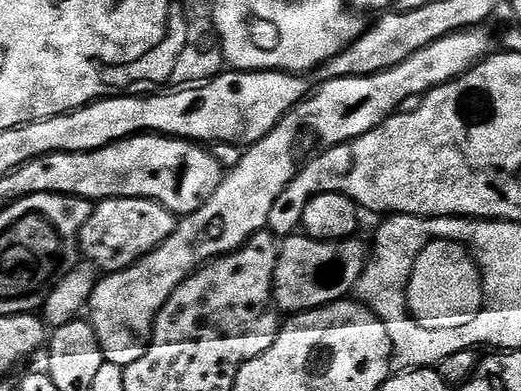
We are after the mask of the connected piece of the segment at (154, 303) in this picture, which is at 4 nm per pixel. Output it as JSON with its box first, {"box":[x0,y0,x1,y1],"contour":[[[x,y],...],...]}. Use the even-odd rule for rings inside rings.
{"box":[89,27,492,367],"contour":[[[476,27],[462,33],[450,33],[448,37],[437,39],[437,43],[429,43],[429,47],[421,47],[421,51],[417,51],[417,55],[409,55],[405,63],[397,63],[397,67],[389,67],[368,77],[338,77],[332,81],[322,82],[316,93],[314,90],[294,109],[289,110],[281,119],[281,123],[277,123],[277,127],[273,127],[273,131],[265,135],[265,139],[250,146],[242,154],[237,167],[224,176],[223,182],[217,187],[217,191],[213,191],[211,198],[200,209],[186,214],[176,224],[173,235],[169,235],[165,243],[158,245],[152,253],[145,255],[127,269],[122,269],[119,273],[106,274],[95,286],[89,306],[89,320],[97,335],[97,343],[101,343],[104,361],[124,367],[137,363],[137,359],[141,359],[141,355],[145,355],[149,347],[155,320],[161,307],[165,307],[169,295],[173,295],[173,291],[177,291],[177,287],[181,287],[185,279],[192,277],[208,261],[232,253],[234,249],[240,249],[253,234],[267,229],[269,211],[273,211],[277,195],[281,195],[281,191],[289,187],[289,183],[299,172],[299,156],[302,153],[311,155],[316,150],[346,145],[347,142],[376,129],[392,113],[402,110],[406,106],[403,104],[410,97],[422,98],[429,90],[441,87],[463,73],[468,73],[474,65],[478,65],[492,52],[491,37],[487,33],[482,33],[483,31],[482,28]]]}

